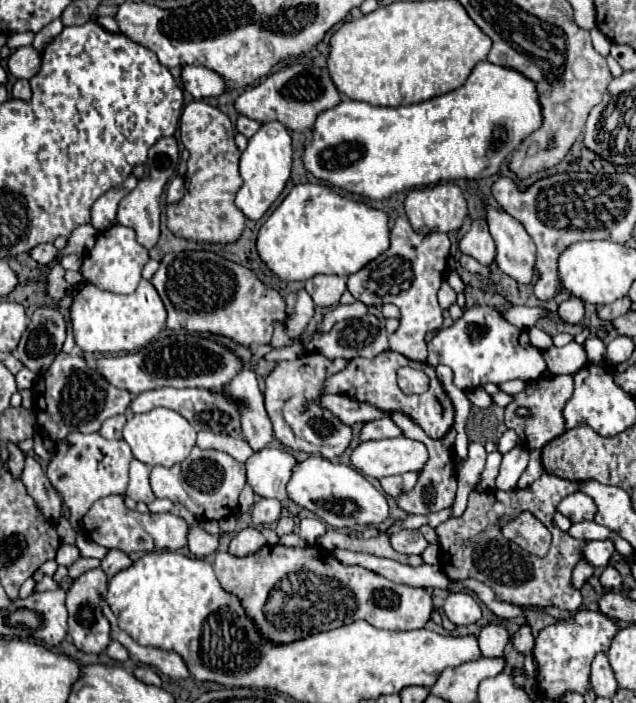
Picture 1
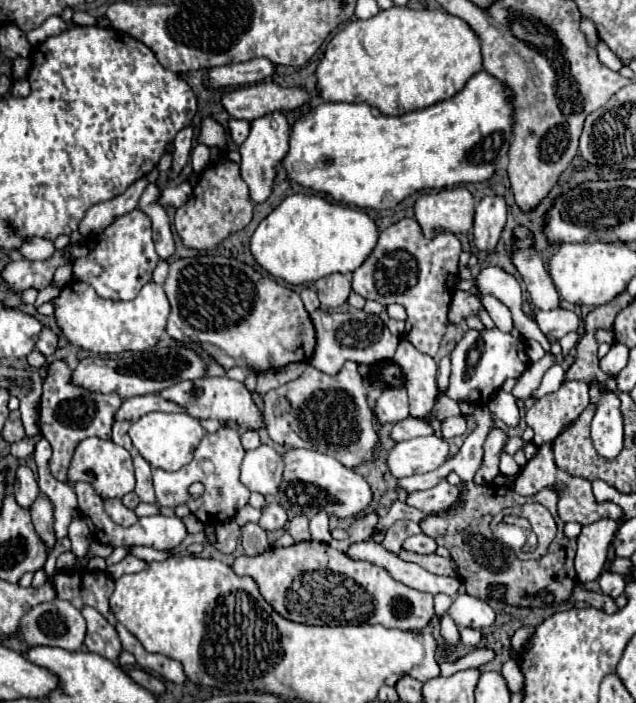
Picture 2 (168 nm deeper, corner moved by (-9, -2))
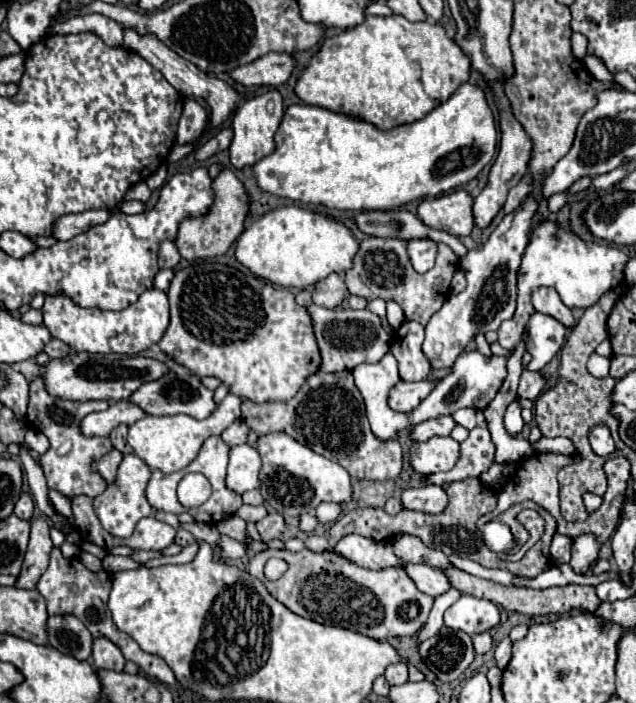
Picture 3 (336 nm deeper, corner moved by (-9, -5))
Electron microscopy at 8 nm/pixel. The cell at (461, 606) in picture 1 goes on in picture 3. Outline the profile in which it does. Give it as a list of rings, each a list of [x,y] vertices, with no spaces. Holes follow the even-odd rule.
[[[463,594],[451,608],[445,610],[443,620],[445,626],[475,636],[481,632],[489,632],[499,624],[499,608],[491,600]]]

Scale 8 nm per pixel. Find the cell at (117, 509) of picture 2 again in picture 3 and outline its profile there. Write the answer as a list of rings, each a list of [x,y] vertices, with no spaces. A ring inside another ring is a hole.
[[[125,454],[123,456],[123,460],[119,464],[119,470],[117,470],[115,482],[109,484],[103,494],[93,498],[95,514],[97,514],[97,518],[101,520],[103,528],[109,534],[113,534],[117,538],[131,536],[133,530],[135,530],[135,524],[141,518],[153,514],[153,508],[151,508],[151,504],[145,498],[145,488],[147,488],[149,478],[151,478],[151,470],[149,470],[149,466],[139,456],[135,456],[135,454]]]

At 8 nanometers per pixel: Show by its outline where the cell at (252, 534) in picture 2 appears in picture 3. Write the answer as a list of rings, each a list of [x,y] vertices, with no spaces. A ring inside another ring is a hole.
[[[229,516],[229,518],[221,520],[221,522],[217,522],[215,528],[217,528],[221,534],[225,534],[225,536],[229,536],[229,538],[235,538],[235,540],[239,540],[239,542],[245,542],[245,540],[247,540],[245,520],[241,520],[239,516]]]

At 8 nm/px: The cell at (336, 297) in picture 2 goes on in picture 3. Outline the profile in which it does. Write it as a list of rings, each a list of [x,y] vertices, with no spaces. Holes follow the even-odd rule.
[[[329,274],[319,280],[313,290],[313,302],[325,308],[337,308],[345,298],[345,282],[339,274]]]

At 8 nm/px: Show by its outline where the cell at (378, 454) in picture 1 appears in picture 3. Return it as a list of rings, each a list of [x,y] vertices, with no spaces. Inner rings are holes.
[[[435,436],[427,442],[415,442],[411,448],[411,464],[415,472],[421,474],[451,470],[459,456],[461,456],[459,442],[455,442],[449,436],[447,438]]]

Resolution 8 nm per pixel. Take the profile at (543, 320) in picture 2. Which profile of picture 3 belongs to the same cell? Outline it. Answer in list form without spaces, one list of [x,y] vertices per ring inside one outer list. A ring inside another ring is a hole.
[[[535,312],[527,322],[525,350],[531,354],[527,368],[541,370],[563,348],[565,332],[567,328],[563,328],[563,324],[559,324],[555,318]]]

